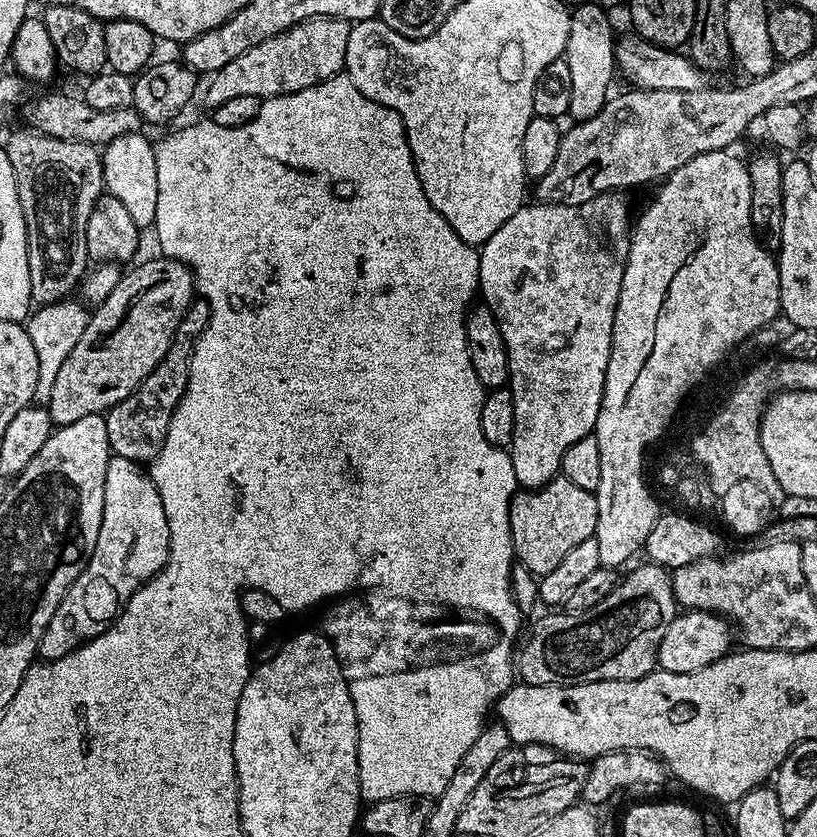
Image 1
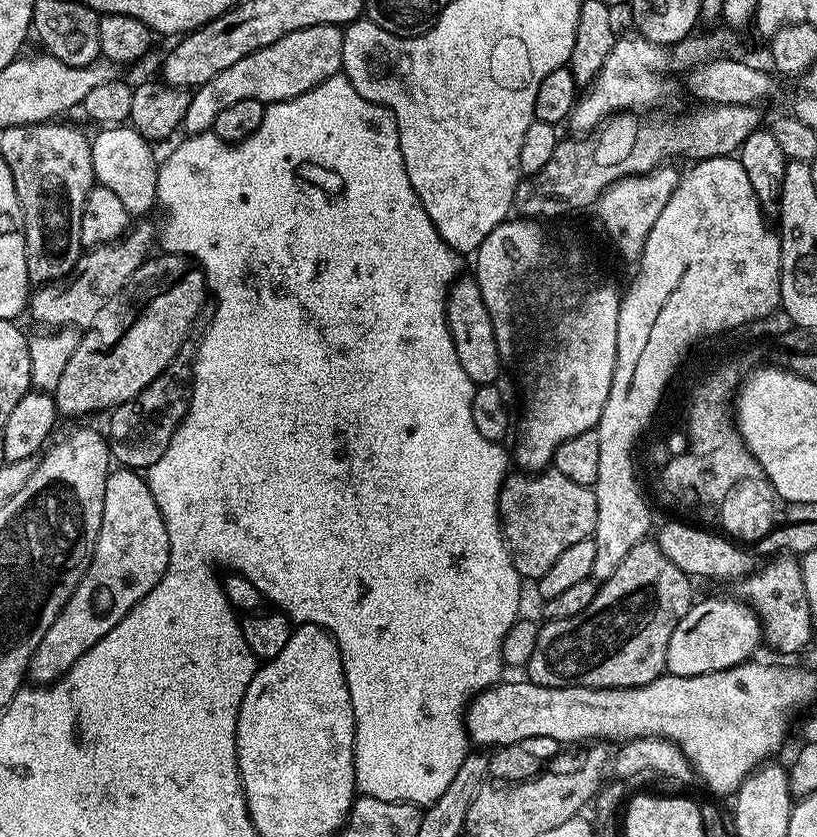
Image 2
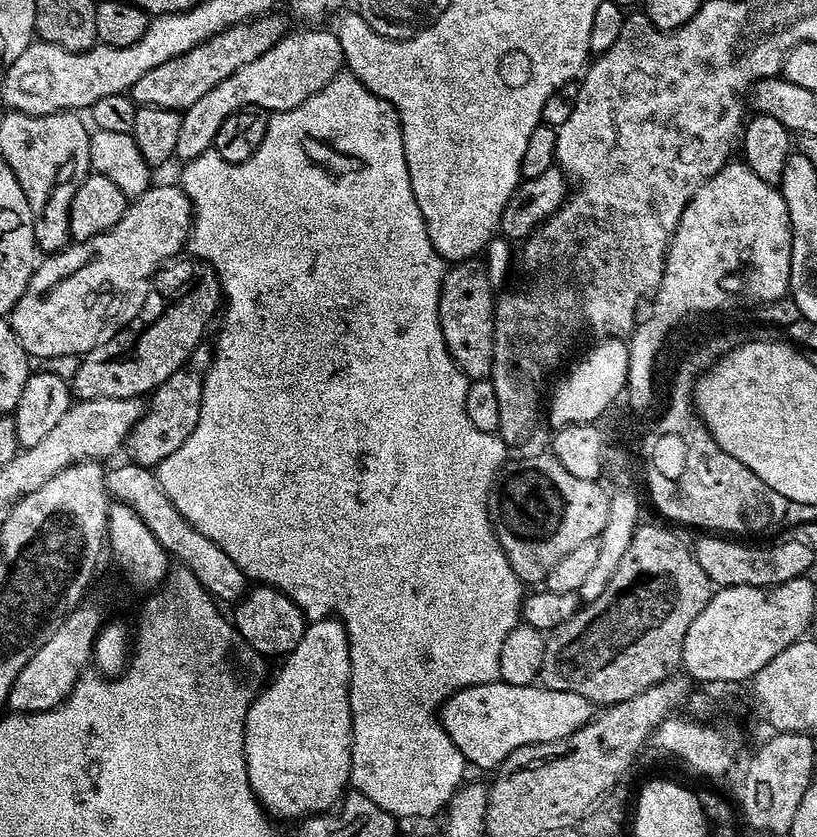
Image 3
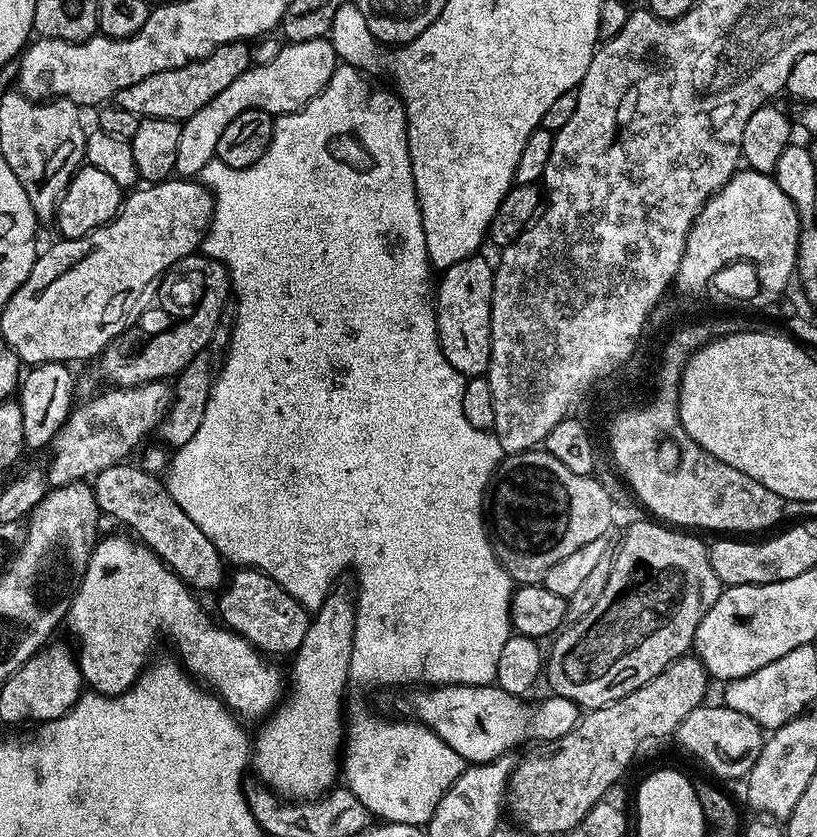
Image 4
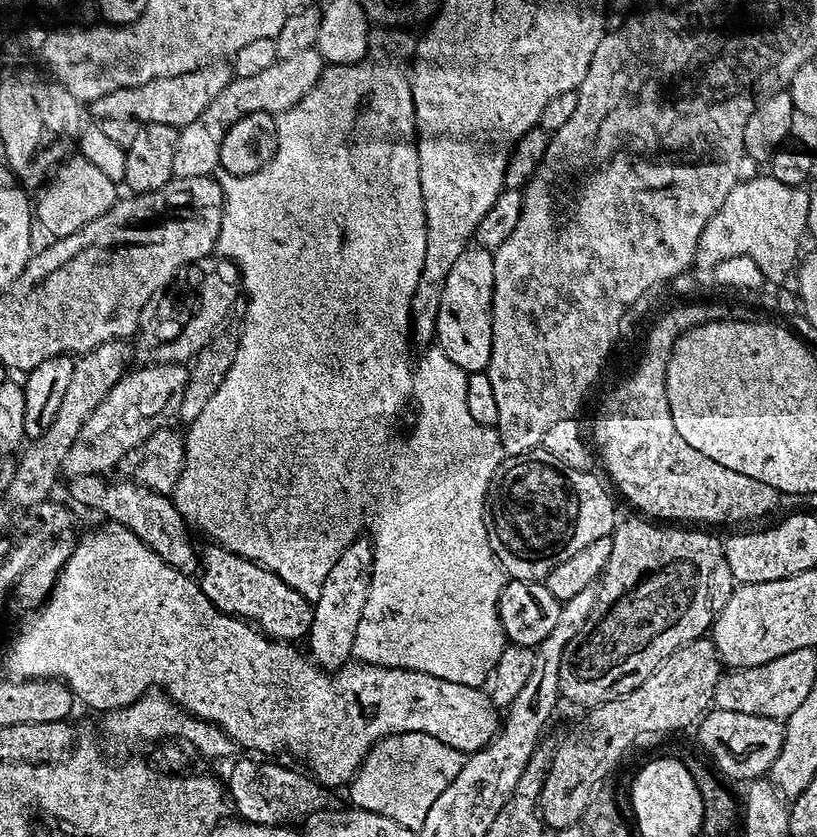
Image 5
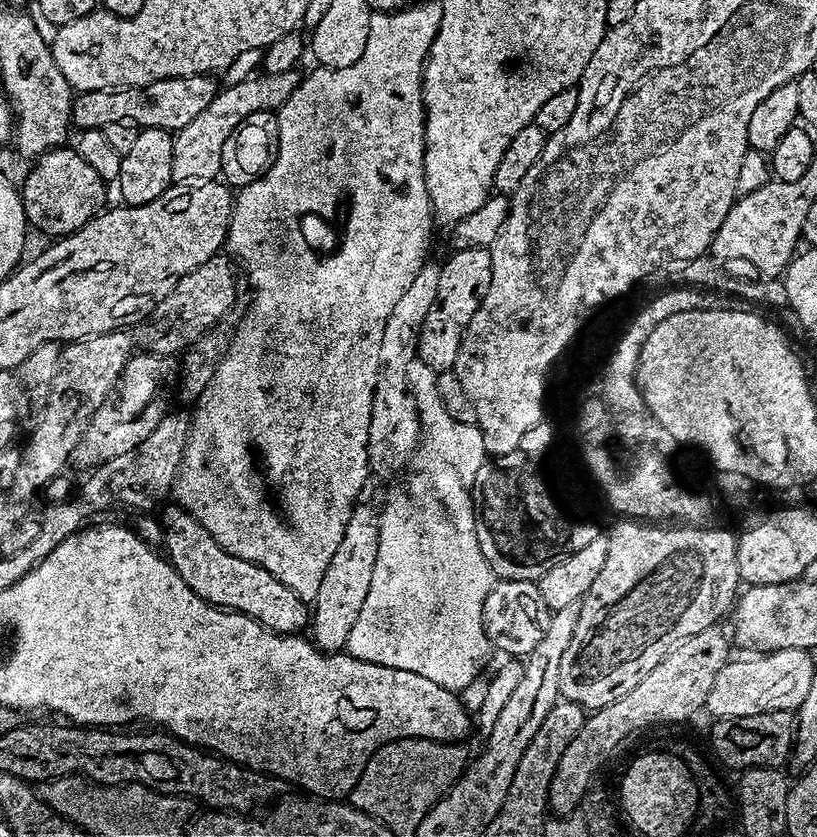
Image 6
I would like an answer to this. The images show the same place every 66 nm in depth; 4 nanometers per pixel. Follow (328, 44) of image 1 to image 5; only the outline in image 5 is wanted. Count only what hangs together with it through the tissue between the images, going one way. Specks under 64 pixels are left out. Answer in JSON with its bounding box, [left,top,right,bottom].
[173,47,326,177]

